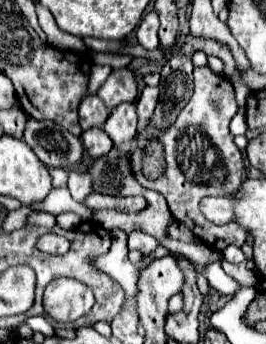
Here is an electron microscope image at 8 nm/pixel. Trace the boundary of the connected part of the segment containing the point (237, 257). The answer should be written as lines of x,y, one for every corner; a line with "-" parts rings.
228,245
228,249
224,251
224,257
230,261
230,263
244,263
244,261
248,261
248,257
242,253
242,249
240,247
236,247
236,245

